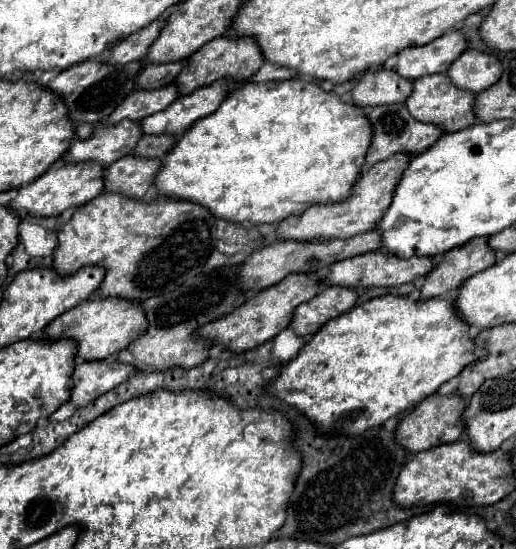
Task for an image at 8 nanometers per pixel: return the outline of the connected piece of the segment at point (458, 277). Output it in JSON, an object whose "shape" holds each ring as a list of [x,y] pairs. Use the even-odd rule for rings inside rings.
{"shape":[[[487,238],[469,240],[441,256],[433,270],[425,276],[421,286],[421,300],[441,296],[449,290],[457,290],[463,280],[495,264],[495,252],[487,246]]]}

